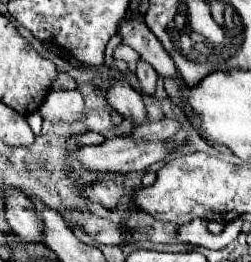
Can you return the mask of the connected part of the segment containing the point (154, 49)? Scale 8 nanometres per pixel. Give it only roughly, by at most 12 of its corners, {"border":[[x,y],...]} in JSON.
{"border":[[123,20],[123,42],[163,78],[177,78],[175,62],[151,30]]}

